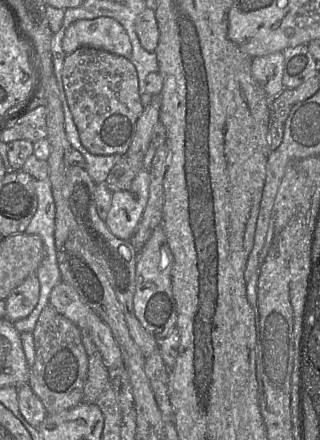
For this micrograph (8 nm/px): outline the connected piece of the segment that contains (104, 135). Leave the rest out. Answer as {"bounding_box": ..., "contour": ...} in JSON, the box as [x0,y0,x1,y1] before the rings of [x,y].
{"bounding_box":[62,47,144,155],"contour":[[[81,47],[66,55],[62,81],[82,145],[94,155],[125,155],[144,110],[133,63],[125,57],[103,50]]]}

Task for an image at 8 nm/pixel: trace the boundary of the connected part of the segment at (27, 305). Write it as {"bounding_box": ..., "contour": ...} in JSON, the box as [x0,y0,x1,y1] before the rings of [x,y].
{"bounding_box":[5,274,40,323],"contour":[[[36,274],[28,276],[5,300],[5,317],[14,323],[26,318],[39,300],[40,285]]]}

